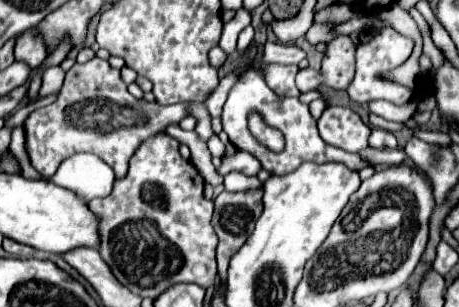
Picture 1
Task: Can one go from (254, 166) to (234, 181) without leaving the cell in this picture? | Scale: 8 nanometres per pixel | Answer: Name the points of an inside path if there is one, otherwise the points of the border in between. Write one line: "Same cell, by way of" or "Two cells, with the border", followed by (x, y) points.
Two cells, with the border (223, 177), (226, 174), (228, 174), (228, 172), (234, 170), (240, 171), (242, 172), (242, 174), (245, 174), (249, 177), (257, 177)

